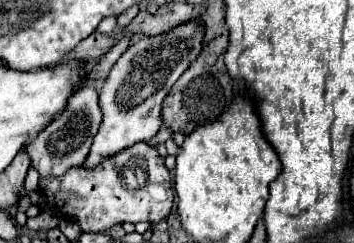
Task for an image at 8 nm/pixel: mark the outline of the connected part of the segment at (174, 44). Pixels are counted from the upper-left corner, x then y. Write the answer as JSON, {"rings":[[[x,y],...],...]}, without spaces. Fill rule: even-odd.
{"rings":[[[200,19],[186,21],[166,33],[154,37],[140,37],[130,43],[122,57],[110,69],[110,75],[100,87],[100,107],[104,113],[102,125],[94,135],[86,167],[98,165],[106,155],[114,155],[138,141],[152,139],[162,127],[162,101],[178,77],[202,51],[206,27]]]}

